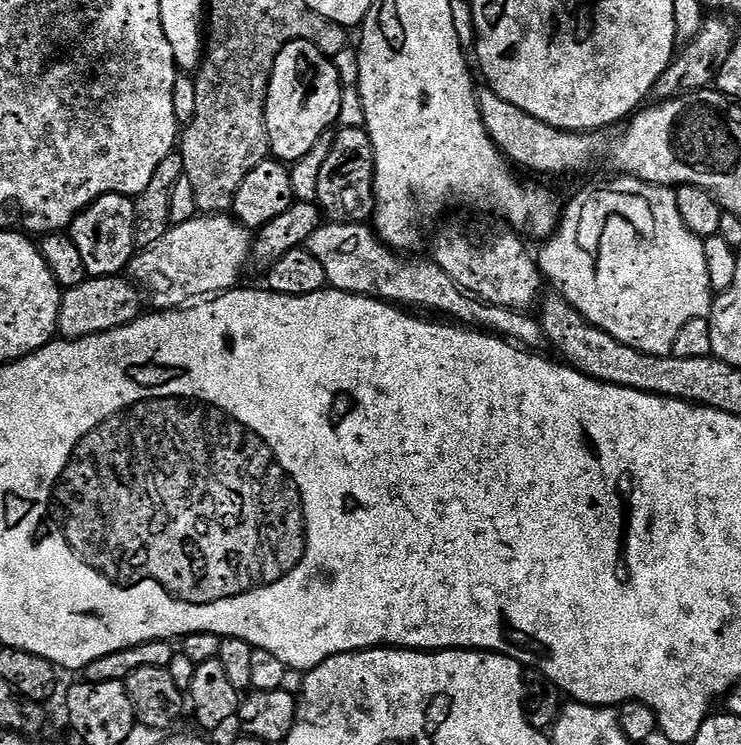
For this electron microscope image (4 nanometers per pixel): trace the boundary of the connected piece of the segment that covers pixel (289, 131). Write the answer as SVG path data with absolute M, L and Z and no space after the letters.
M305 40L290 42L274 62L266 98L266 130L271 155L281 162L301 160L310 150L310 146L314 146L314 142L318 142L318 138L322 138L322 134L337 123L342 98L343 86L340 84L339 72L335 68L333 57L326 55L317 44Z

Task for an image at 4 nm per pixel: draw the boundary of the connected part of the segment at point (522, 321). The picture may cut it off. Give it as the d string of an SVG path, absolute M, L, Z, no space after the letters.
M324 222L318 230L314 230L314 234L309 238L306 245L307 250L310 254L314 254L314 258L318 258L318 262L322 262L322 270L326 270L326 278L328 279L329 285L337 292L349 292L355 296L371 296L378 300L383 300L387 303L394 304L397 306L407 306L412 310L420 310L416 308L429 308L432 312L441 312L441 317L447 318L449 321L455 322L461 326L471 326L473 329L481 332L491 332L493 336L501 336L503 340L511 340L514 344L519 344L521 348L527 348L529 350L540 350L545 347L546 341L544 339L544 331L540 325L539 319L535 315L529 314L528 312L519 312L514 310L510 306L494 306L490 302L485 300L479 300L476 296L471 296L462 286L458 286L458 282L454 282L454 278L450 278L450 274L446 274L446 270L442 270L442 266L438 266L436 261L431 258L425 258L425 260L412 260L416 258L409 258L407 255L401 254L396 251L395 248L390 248L384 244L379 236L376 235L375 231L367 223L362 224L337 224L335 222Z

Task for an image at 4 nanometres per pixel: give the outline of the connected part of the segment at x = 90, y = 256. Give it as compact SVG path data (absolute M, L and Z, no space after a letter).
M117 192L99 196L73 218L70 235L74 246L78 246L82 254L82 262L86 262L89 277L121 275L138 251L134 238L133 197Z

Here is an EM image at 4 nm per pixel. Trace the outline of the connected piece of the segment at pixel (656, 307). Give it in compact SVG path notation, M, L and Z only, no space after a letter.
M612 178L599 188L592 184L589 188L584 188L573 198L562 212L560 225L555 232L548 237L544 248L538 252L538 263L541 273L549 285L553 284L555 291L564 296L570 306L574 306L586 319L594 326L606 330L618 342L626 342L626 346L634 346L640 352L654 354L655 356L672 355L672 343L674 338L678 338L678 330L686 326L686 322L694 322L694 318L707 318L712 314L714 303L714 293L710 286L710 274L706 274L706 254L704 253L704 241L701 237L695 236L682 222L682 214L678 214L676 205L676 194L671 187L659 184L645 184L643 180L633 180L631 178Z

